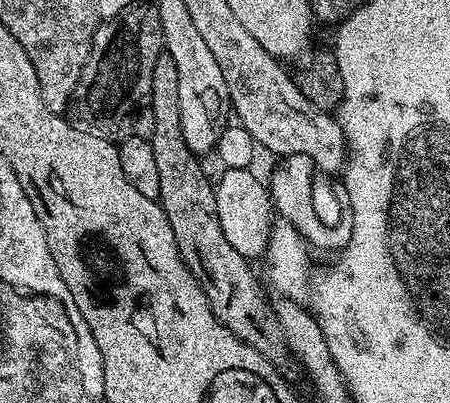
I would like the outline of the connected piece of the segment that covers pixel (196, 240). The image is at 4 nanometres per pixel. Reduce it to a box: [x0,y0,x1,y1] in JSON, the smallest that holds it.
[148,52,291,368]

